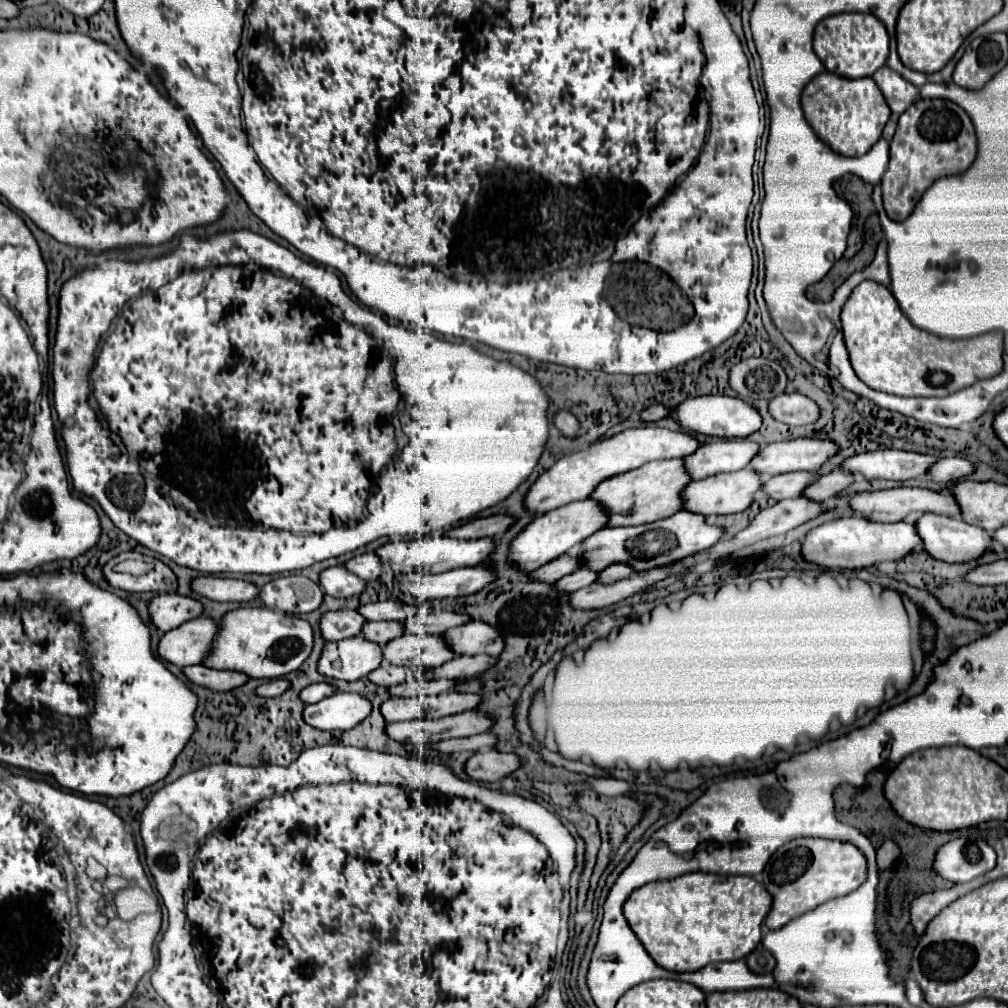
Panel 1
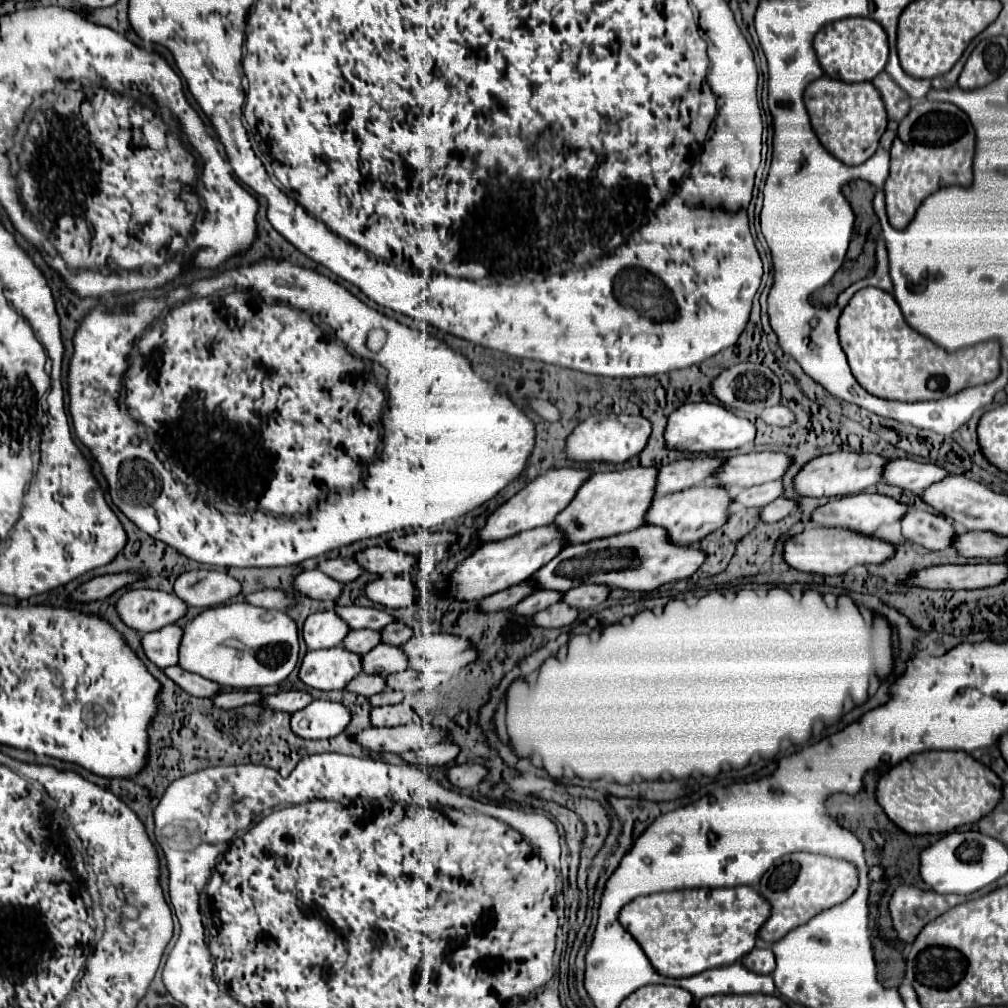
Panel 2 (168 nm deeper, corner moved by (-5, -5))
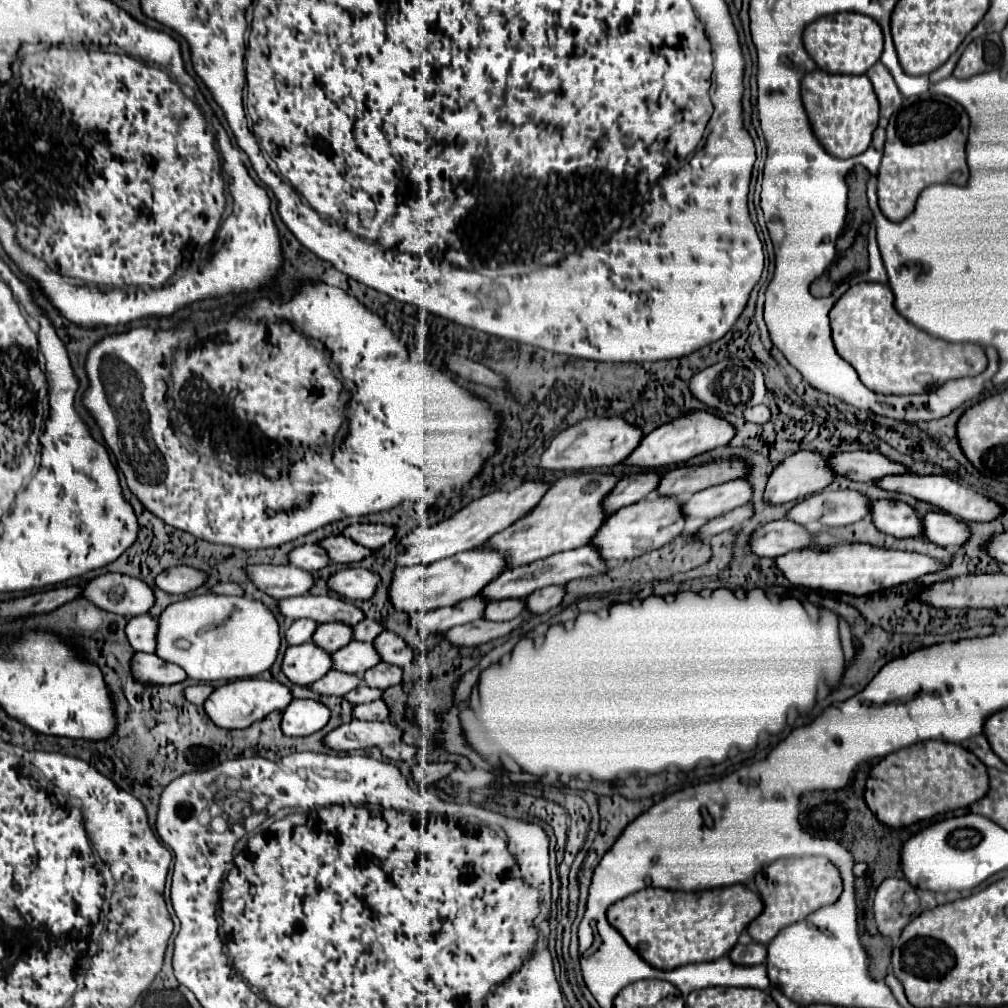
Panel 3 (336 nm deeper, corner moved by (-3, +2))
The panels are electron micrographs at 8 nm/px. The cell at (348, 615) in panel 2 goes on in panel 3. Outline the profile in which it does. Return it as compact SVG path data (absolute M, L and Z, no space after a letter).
M307 594L297 598L285 598L285 600L279 600L279 610L287 620L313 618L313 620L319 620L319 624L343 622L343 624L355 626L361 620L365 620L365 614L361 608L335 596Z

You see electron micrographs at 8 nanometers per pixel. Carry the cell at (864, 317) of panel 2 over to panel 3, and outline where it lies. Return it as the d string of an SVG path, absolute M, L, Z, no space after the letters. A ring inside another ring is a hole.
M861 282L851 286L831 308L829 318L839 356L855 368L869 390L879 394L919 394L959 378L955 374L981 374L987 368L983 346L949 344L905 320L897 312L887 284ZM921 374L927 374L927 378L917 378Z

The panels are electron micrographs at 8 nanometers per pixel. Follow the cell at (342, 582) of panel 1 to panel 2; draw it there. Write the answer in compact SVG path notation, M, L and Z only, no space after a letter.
M311 569L311 571L301 571L293 579L293 591L309 599L333 601L341 595L341 583L333 581L319 569Z

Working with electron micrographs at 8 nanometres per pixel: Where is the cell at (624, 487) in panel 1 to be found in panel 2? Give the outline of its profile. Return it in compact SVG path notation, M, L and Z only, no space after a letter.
M653 467L591 473L569 507L565 507L565 511L561 511L557 519L553 519L553 525L557 525L557 529L565 535L565 547L627 533L641 527L645 523L645 513L653 501L655 477L657 469Z

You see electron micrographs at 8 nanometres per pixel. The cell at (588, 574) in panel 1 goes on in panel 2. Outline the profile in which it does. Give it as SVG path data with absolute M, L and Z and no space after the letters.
M533 591L531 595L527 595L525 599L521 599L515 607L513 613L515 615L525 615L531 617L543 609L547 609L553 603L561 601L561 593L559 591Z

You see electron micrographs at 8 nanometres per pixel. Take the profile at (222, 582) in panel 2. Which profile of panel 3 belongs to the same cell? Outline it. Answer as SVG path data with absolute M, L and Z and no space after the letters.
M175 566L161 572L155 578L155 584L157 588L169 594L187 594L207 584L207 580L209 580L209 574L203 570L195 570L193 566Z

